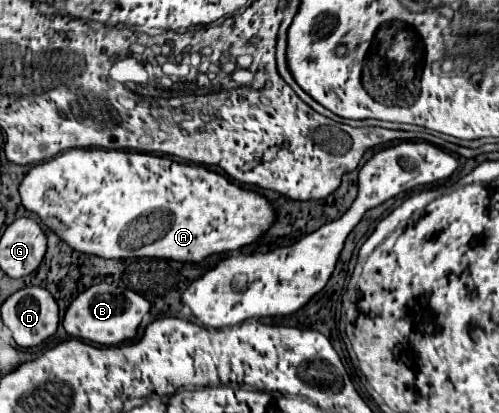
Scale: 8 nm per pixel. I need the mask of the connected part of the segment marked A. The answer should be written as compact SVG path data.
M70 149L60 157L34 165L20 187L22 207L34 213L70 249L102 259L170 259L200 263L210 255L236 251L258 241L276 221L270 201L250 189L242 189L212 169L194 163L172 161L152 153L128 149Z

